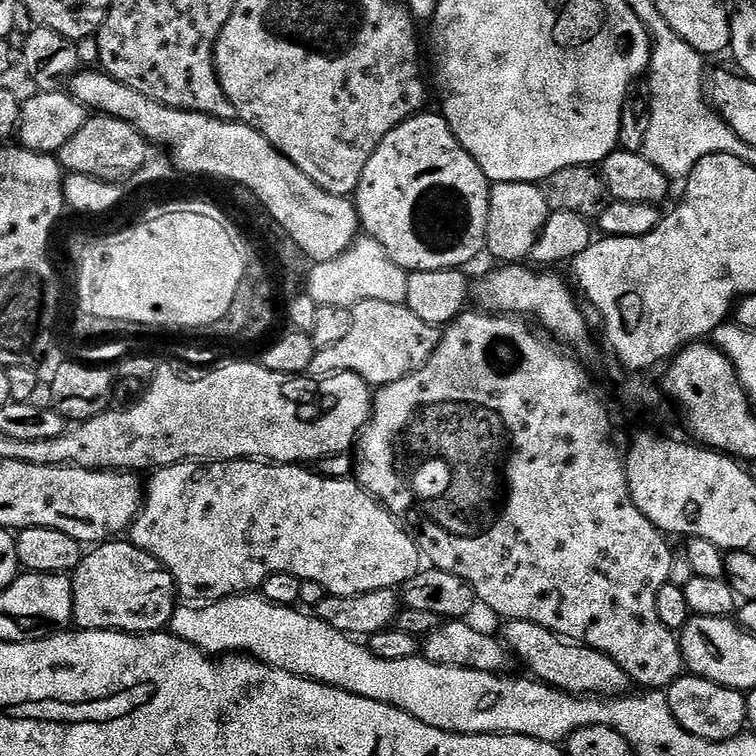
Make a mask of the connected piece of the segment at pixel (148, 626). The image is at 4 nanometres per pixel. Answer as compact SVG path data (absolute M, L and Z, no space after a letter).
M116 538L97 544L92 552L81 559L76 571L71 573L74 594L72 619L77 629L86 632L130 632L147 634L167 629L178 607L178 593L174 578L146 550L134 546L127 539Z

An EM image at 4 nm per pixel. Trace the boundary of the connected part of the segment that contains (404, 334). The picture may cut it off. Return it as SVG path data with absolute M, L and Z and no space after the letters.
M358 302L352 307L354 326L352 333L338 346L317 351L311 371L317 377L331 376L334 372L358 374L369 386L383 386L398 382L412 372L423 368L440 344L442 332L439 327L422 322L403 304L394 302Z

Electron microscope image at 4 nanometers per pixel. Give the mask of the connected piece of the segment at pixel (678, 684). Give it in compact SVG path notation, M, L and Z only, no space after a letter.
M682 674L666 689L668 705L676 719L691 736L703 740L732 740L745 731L748 701L745 693L710 682L701 676Z

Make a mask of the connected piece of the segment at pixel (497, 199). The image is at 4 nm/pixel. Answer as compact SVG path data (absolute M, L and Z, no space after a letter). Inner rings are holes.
M502 182L491 185L488 229L486 230L487 255L500 260L501 265L516 266L531 257L540 232L548 220L548 207L543 191L536 184L522 182ZM525 259L525 260L524 260Z

